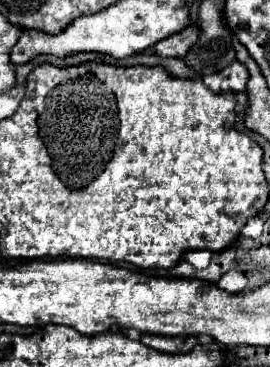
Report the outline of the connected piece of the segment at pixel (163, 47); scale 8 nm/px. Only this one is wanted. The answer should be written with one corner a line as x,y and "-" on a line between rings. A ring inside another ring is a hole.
188,26
182,32
178,32
178,34
166,38
166,40
158,42
154,46
154,50
156,50
158,56
178,56
178,58
184,58
186,50
190,50
190,46
194,42
198,42
198,34
200,34
200,30
196,26

